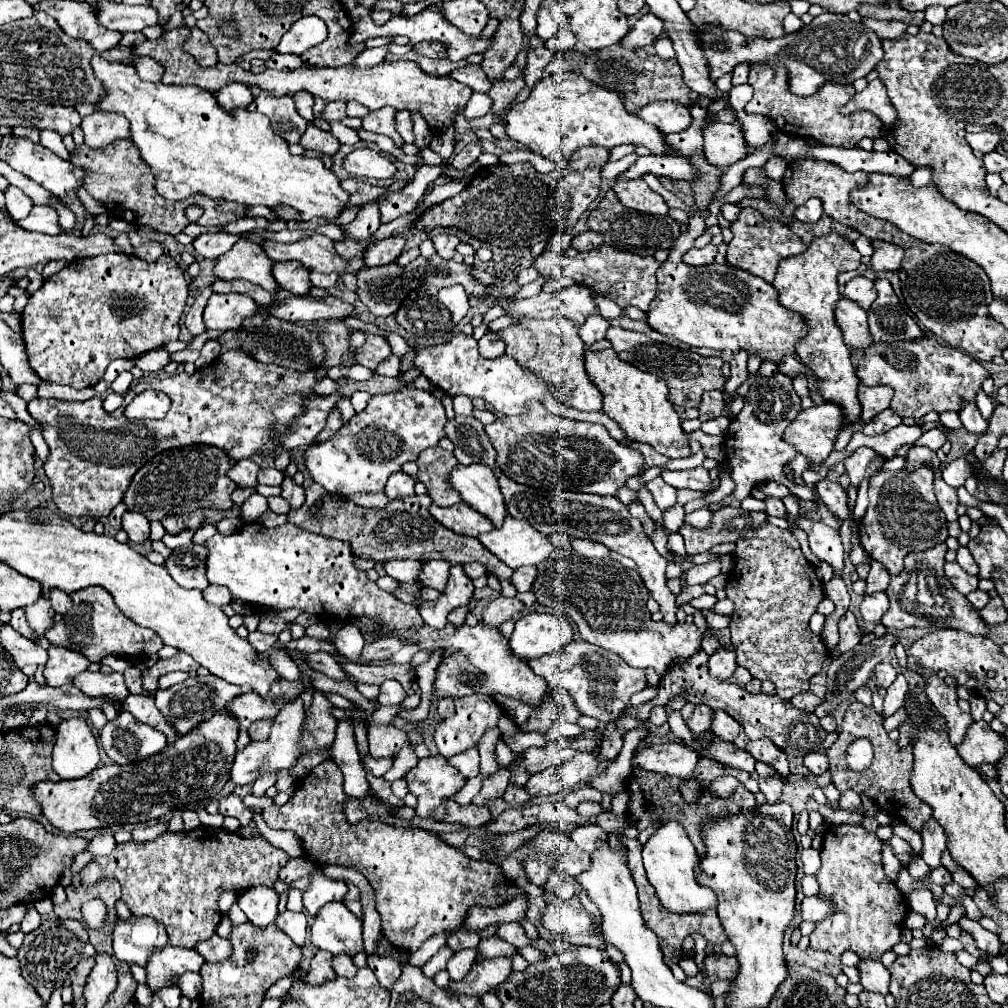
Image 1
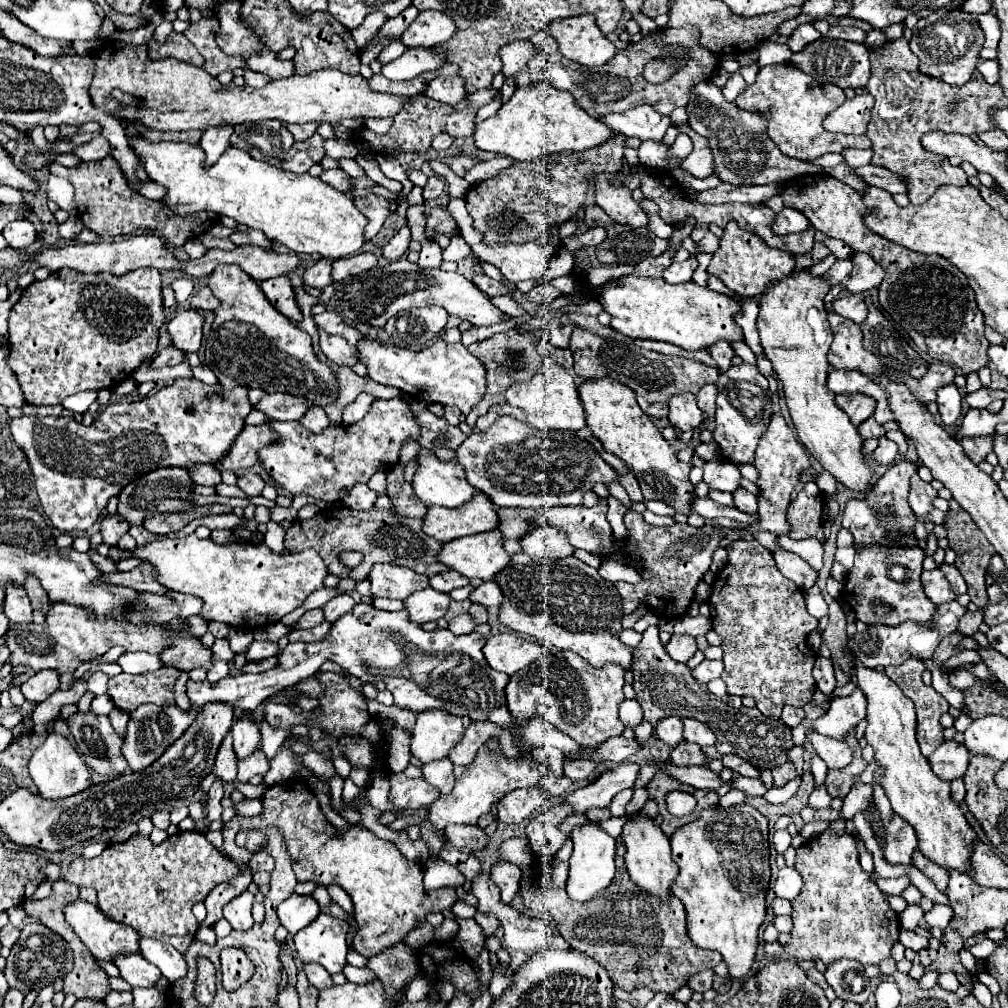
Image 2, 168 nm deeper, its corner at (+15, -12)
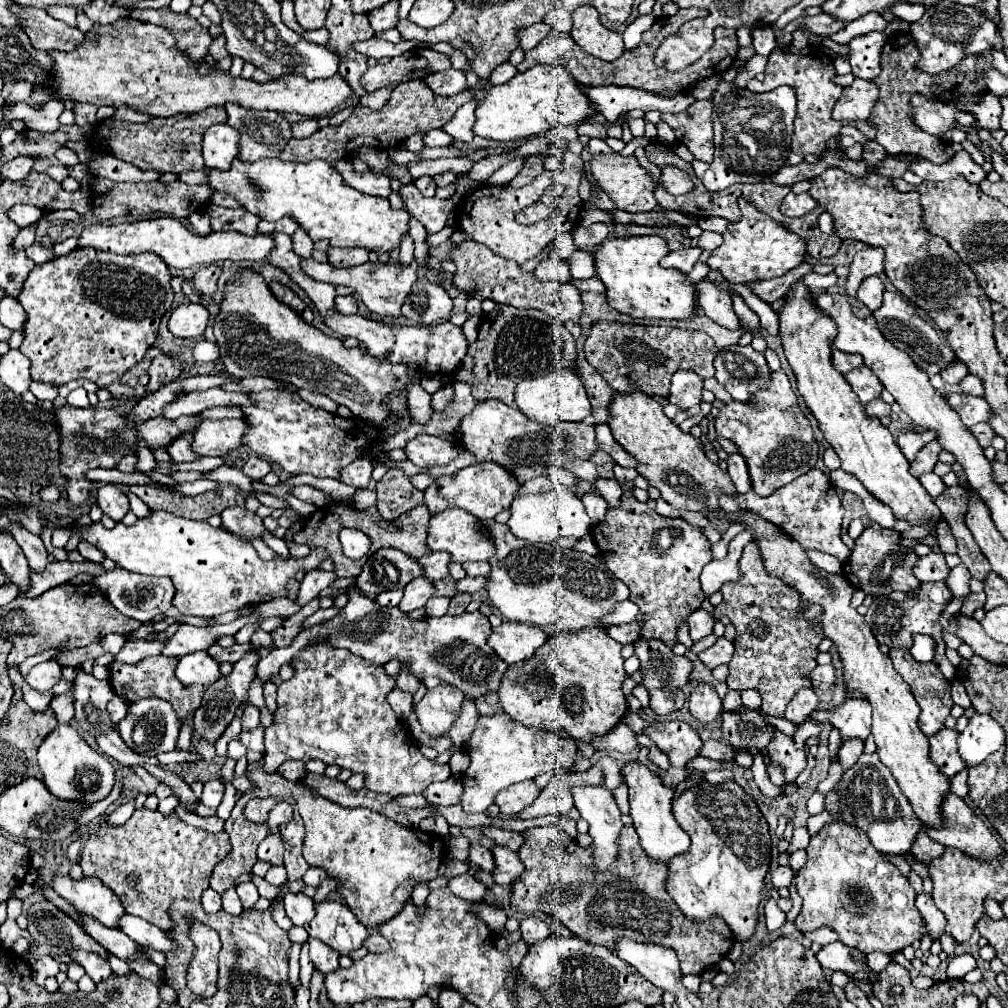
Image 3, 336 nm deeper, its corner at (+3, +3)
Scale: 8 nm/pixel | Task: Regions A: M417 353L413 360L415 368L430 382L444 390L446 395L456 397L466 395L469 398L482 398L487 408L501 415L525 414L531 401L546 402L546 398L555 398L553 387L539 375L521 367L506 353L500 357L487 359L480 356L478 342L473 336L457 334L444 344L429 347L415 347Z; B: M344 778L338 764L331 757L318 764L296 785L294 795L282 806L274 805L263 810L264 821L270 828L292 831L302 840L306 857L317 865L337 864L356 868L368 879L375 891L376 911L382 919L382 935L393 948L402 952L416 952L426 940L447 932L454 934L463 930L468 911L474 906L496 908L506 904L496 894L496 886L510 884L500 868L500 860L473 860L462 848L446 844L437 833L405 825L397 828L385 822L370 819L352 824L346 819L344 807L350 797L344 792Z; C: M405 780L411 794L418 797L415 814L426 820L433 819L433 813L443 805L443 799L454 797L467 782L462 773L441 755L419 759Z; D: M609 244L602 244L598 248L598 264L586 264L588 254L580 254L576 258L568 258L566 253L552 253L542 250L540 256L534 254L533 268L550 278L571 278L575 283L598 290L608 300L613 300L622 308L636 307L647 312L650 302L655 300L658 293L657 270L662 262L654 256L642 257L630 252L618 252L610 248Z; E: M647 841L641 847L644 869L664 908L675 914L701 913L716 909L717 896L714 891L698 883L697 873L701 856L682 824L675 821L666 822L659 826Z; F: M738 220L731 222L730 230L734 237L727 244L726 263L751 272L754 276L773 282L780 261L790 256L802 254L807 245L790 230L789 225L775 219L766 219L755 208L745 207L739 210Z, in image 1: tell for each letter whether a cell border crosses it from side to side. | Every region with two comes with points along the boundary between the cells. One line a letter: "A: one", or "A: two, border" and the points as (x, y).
A: one
B: one
C: one
D: one
E: one
F: one

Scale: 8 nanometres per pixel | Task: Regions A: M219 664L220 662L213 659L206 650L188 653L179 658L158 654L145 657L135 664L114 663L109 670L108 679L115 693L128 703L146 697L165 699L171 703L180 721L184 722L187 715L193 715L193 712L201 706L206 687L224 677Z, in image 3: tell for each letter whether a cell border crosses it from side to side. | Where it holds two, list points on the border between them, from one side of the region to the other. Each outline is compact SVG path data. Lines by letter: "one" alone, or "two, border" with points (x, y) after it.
A: two, border (178, 658), (175, 668), (176, 676), (184, 684), (197, 683), (205, 687)

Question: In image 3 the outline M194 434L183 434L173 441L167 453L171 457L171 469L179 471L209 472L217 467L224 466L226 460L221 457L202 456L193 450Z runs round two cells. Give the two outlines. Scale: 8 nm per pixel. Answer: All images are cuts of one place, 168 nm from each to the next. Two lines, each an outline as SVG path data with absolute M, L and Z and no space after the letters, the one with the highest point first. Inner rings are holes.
M183 434L177 437L176 441L173 441L167 453L170 455L171 460L176 463L189 463L191 461L199 461L202 455L193 450L193 438L194 434Z
M202 456L199 461L191 461L189 463L176 463L176 461L171 461L171 469L175 472L179 471L198 471L198 472L209 472L217 467L224 466L226 464L224 458L212 457L212 456Z

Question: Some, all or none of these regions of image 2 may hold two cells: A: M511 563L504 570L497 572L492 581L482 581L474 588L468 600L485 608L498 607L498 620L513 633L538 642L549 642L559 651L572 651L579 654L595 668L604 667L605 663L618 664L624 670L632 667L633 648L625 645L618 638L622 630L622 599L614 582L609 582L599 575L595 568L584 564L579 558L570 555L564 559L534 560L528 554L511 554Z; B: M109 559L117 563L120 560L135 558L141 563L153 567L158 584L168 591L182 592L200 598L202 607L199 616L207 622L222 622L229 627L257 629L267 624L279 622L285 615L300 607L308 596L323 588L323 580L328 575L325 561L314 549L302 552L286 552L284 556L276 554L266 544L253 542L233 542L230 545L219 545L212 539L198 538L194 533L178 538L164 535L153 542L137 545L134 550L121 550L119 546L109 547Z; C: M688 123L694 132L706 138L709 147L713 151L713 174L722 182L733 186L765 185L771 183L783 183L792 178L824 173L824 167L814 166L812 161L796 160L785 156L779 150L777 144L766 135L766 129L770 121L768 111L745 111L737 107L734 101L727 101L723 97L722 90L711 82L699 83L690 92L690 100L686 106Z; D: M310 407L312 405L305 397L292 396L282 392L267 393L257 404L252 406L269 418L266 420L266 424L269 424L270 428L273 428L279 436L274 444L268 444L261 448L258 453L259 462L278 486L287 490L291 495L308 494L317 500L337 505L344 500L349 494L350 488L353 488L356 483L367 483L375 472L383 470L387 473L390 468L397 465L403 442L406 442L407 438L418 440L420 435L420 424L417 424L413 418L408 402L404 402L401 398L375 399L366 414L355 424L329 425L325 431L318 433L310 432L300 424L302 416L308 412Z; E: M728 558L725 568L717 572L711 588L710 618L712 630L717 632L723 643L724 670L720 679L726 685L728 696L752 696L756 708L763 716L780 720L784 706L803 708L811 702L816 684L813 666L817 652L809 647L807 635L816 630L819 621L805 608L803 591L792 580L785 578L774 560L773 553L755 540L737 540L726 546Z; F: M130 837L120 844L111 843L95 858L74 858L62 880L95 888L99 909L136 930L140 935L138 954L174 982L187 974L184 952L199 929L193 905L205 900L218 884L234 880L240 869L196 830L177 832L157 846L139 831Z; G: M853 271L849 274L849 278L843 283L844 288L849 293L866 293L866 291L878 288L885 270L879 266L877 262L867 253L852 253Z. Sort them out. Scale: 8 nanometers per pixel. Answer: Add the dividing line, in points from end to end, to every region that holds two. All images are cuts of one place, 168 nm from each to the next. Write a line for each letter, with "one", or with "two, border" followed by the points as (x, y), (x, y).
A: two, border (492, 581), (498, 586), (502, 594), (499, 606)
B: one
C: one
D: two, border (269, 419), (284, 420), (299, 421)
E: one
F: two, border (140, 937), (159, 939), (183, 953)
G: one

